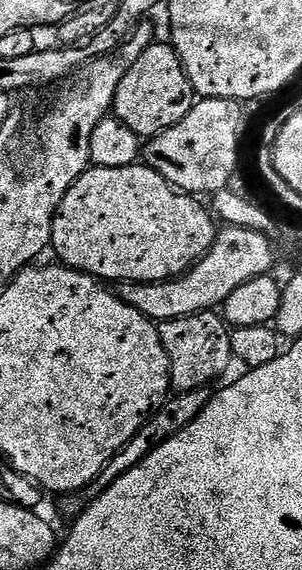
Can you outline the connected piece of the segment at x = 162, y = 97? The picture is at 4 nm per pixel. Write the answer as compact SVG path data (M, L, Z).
M154 44L145 49L143 56L139 56L139 60L135 60L135 64L131 64L127 76L123 76L123 80L115 92L112 113L123 124L127 124L127 128L131 128L131 132L135 132L138 138L148 140L154 138L156 134L162 134L167 128L179 124L183 120L183 116L187 116L187 112L191 112L194 101L193 85L185 74L185 69L181 66L177 51L169 44L165 44L165 46Z

